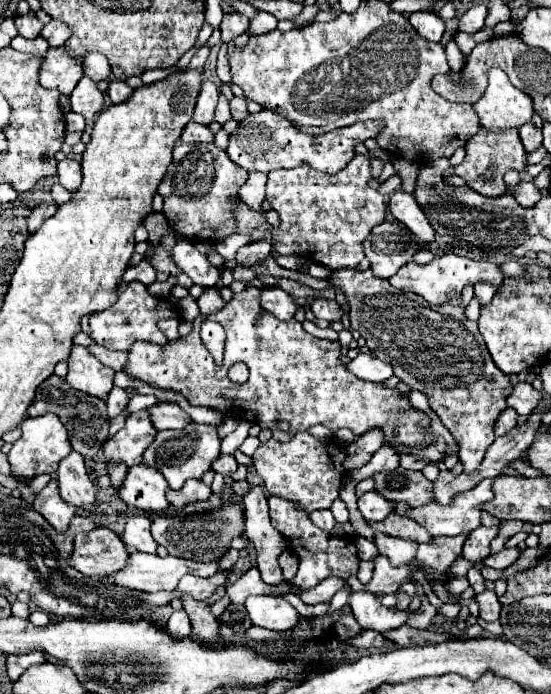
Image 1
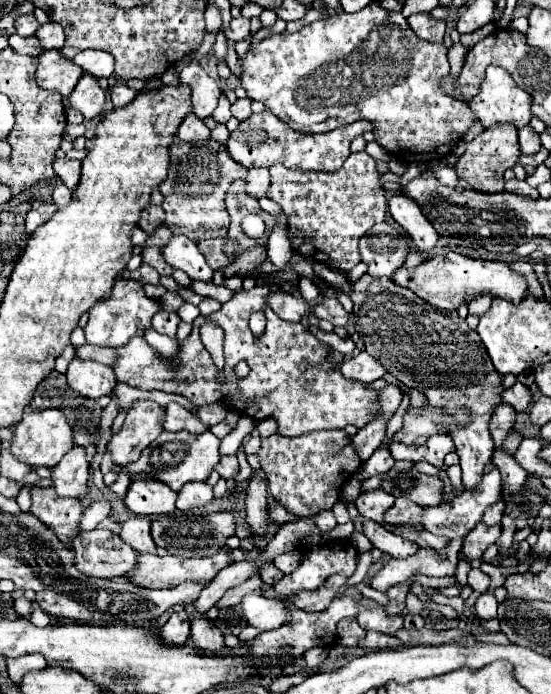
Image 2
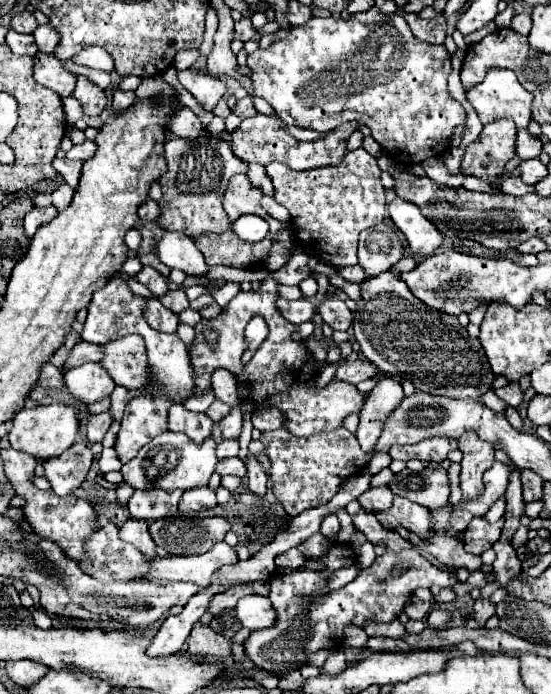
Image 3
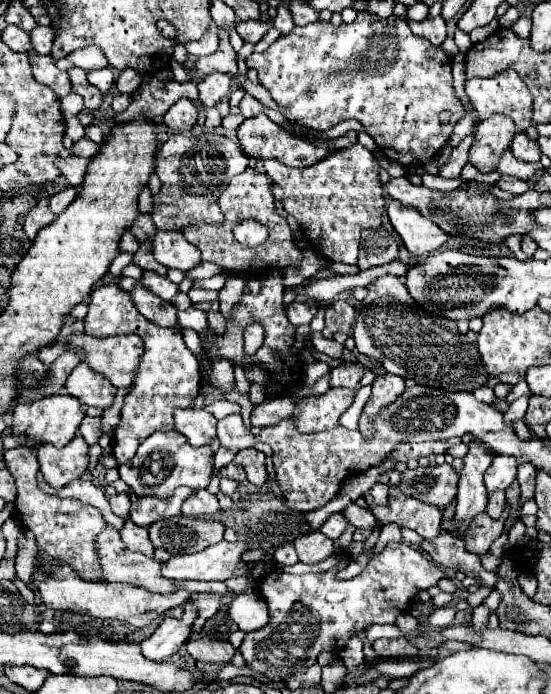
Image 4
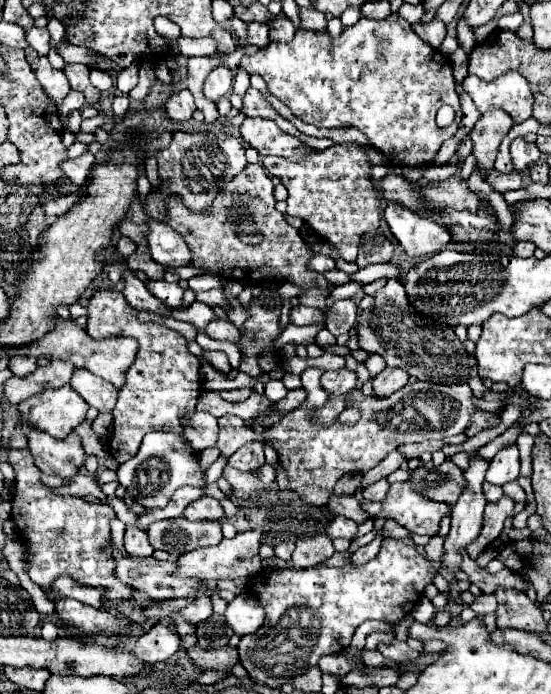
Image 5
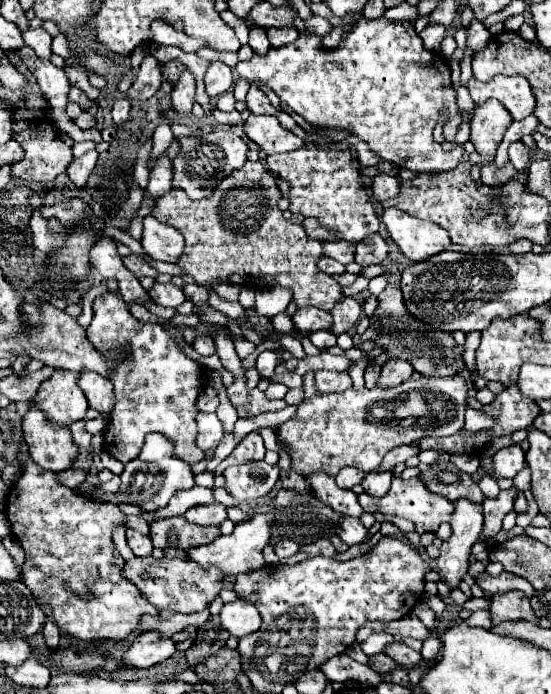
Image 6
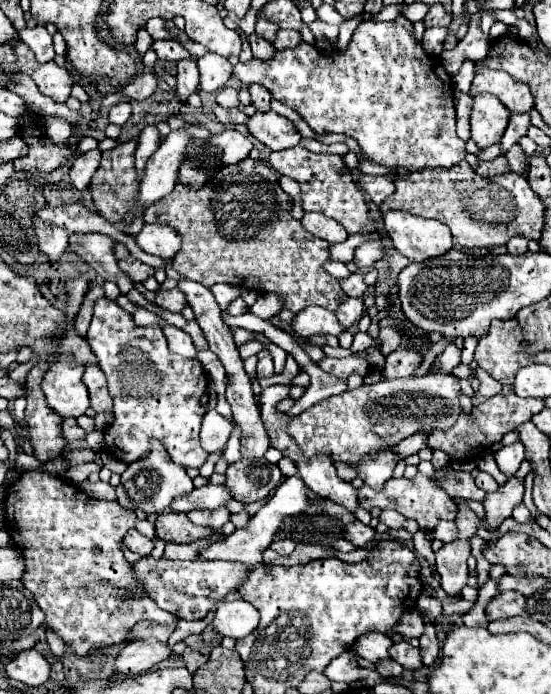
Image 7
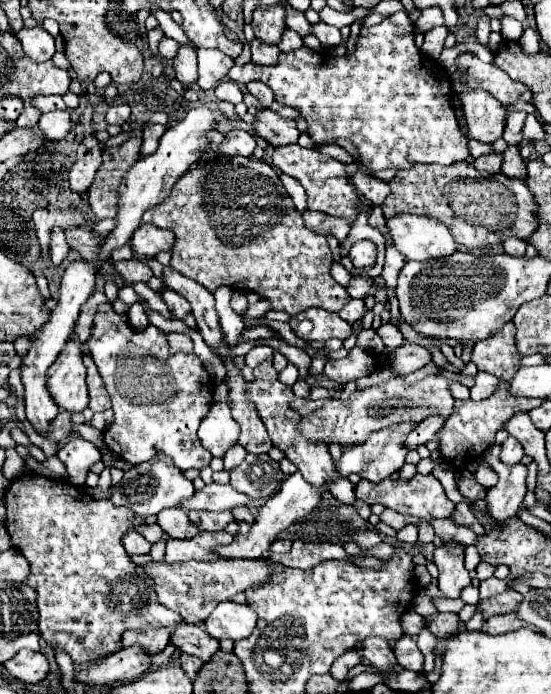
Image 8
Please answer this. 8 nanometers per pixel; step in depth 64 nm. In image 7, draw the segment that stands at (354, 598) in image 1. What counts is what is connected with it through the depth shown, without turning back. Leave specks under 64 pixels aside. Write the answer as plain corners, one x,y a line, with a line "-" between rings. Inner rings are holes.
370,632
366,636
362,636
360,640
356,640
354,644
354,650
358,656
370,660
372,664
380,662
380,660
388,660
390,654
388,654
388,648
392,646
392,640
386,636
386,634
380,634
380,632

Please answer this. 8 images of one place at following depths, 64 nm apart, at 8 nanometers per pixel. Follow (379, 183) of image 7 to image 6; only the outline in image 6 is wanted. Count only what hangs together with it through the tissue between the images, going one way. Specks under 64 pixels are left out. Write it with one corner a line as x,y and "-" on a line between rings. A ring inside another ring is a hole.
378,174
370,180
370,192
372,196
382,202
382,200
388,200
392,196
398,194
400,190
400,178
398,176
388,176
388,174

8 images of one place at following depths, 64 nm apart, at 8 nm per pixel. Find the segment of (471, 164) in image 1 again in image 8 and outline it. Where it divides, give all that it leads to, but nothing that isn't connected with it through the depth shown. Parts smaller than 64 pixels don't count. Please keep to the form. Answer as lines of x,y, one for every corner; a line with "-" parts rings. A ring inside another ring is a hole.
464,90
458,92
456,98
462,102
470,138
480,142
496,142
502,136
506,110
494,96
484,90

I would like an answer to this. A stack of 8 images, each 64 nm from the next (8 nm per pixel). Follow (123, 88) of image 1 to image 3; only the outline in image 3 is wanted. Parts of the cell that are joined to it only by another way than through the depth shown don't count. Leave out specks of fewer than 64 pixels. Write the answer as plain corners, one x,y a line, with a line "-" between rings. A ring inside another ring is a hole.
114,90
114,112
122,114
128,110
128,106
132,106
136,102
134,92
122,92
122,90

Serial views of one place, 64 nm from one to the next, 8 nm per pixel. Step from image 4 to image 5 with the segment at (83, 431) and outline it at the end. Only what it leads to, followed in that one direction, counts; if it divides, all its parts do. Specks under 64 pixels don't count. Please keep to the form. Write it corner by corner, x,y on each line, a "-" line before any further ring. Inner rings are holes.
84,420
74,432
80,436
80,440
82,440
82,448
84,448
86,456
96,456
96,458
104,458
104,456
108,456
106,446
100,444
100,438
92,432
88,420

